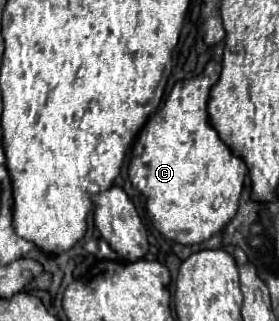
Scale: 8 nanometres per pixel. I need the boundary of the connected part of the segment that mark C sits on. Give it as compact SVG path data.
M209 74L177 82L169 92L163 108L141 130L139 140L133 146L135 156L127 170L131 184L147 200L147 216L153 222L153 226L163 236L179 244L199 244L209 236L217 234L219 230L223 230L235 216L241 192L245 188L245 178L247 178L245 162L239 156L235 156L227 144L221 142L207 114L209 92L213 84L215 78Z

